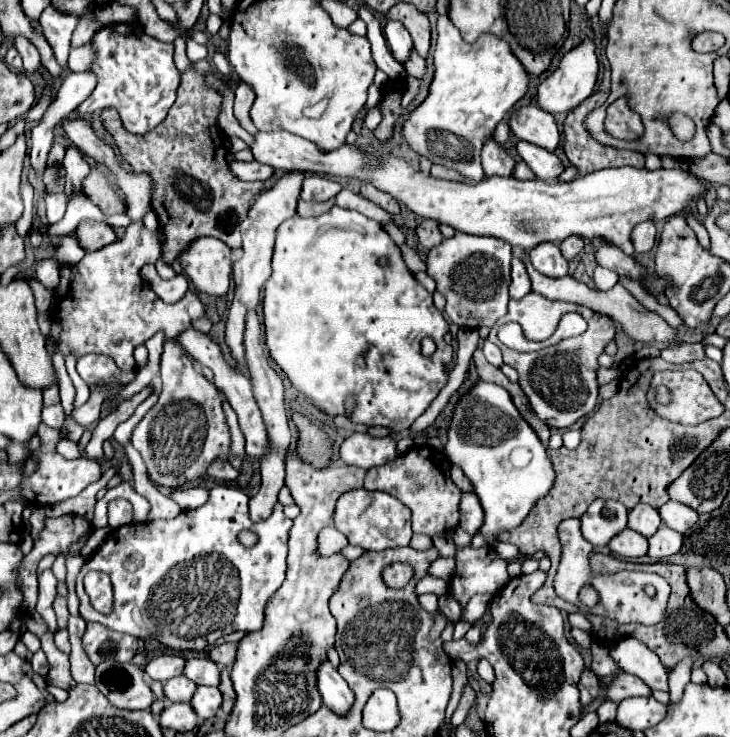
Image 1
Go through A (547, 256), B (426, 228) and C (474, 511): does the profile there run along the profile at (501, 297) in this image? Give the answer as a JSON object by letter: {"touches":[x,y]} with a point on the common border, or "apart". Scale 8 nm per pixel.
{"A":"apart","B":{"touches":[436,245]},"C":"apart"}

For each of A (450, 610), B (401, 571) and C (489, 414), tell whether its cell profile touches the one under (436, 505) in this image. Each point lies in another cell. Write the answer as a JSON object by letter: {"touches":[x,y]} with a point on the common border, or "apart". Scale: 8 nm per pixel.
{"A":"apart","B":"apart","C":{"touches":[447,458]}}

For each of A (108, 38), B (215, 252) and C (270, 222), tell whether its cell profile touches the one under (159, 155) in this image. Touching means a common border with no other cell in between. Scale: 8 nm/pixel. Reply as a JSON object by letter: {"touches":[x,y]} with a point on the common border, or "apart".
{"A":{"touches":[152,127]},"B":{"touches":[207,237]},"C":{"touches":[240,230]}}

